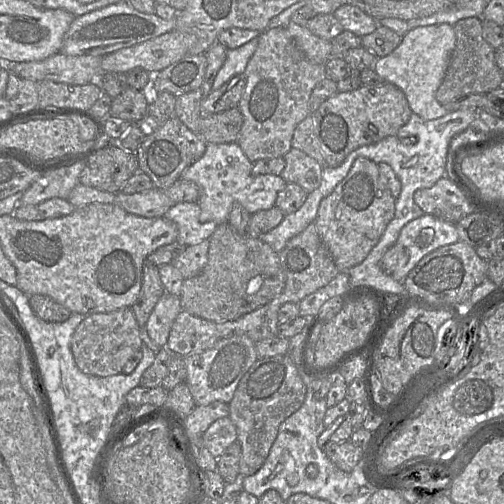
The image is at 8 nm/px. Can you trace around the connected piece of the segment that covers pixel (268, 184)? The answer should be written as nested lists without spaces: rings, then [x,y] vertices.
[[[235,142],[207,144],[203,156],[182,172],[181,180],[194,182],[199,187],[200,196],[197,203],[201,211],[199,216],[201,223],[214,222],[217,225],[226,223],[234,203],[239,203],[250,215],[275,206],[278,193],[287,183],[279,175],[254,174],[252,165]]]

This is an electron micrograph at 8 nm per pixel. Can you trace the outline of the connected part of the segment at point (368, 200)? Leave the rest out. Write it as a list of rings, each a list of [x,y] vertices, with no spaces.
[[[358,157],[346,177],[321,200],[314,224],[339,272],[367,257],[394,217],[395,200],[379,176],[378,164],[365,157]]]

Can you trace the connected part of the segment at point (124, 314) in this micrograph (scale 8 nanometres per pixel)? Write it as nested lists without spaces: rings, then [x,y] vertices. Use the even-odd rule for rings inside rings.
[[[130,307],[87,315],[71,338],[71,351],[78,368],[85,374],[101,377],[122,373],[127,361],[141,347],[140,326]]]

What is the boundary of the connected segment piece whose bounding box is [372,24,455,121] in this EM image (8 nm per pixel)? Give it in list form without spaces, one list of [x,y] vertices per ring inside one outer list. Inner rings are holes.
[[[440,24],[418,27],[409,30],[402,37],[400,44],[389,55],[377,58],[372,70],[386,83],[396,86],[404,93],[413,114],[416,114],[423,120],[432,121],[447,114],[446,108],[435,99],[435,94],[446,74],[454,47],[455,32],[453,26]]]

